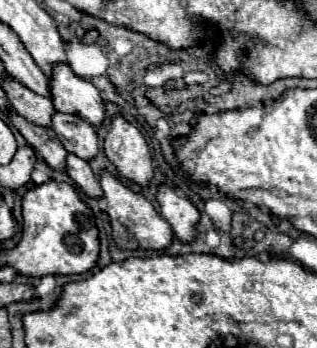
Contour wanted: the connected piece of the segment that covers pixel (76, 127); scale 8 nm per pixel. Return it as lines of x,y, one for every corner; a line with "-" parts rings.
55,113
53,121
51,121
51,129
57,133
59,141
63,143
63,147
89,161
91,157
97,155
99,151
99,137
95,133
95,129
83,121
77,115
69,115
69,113

